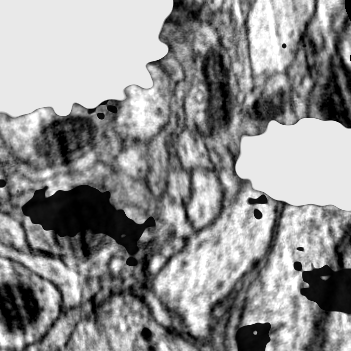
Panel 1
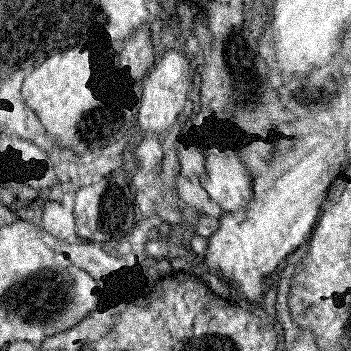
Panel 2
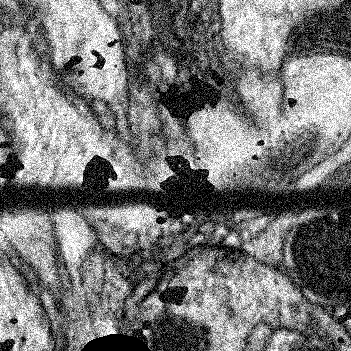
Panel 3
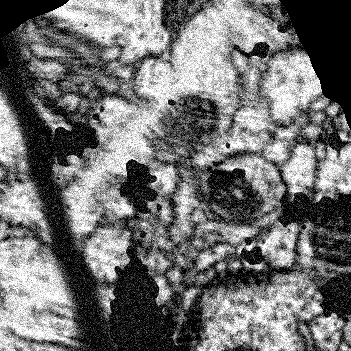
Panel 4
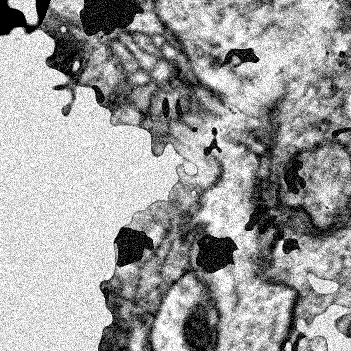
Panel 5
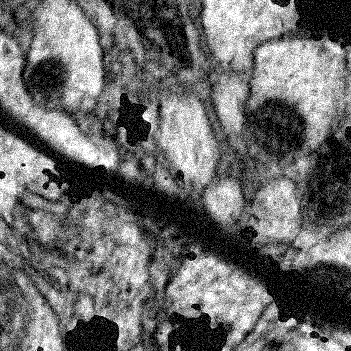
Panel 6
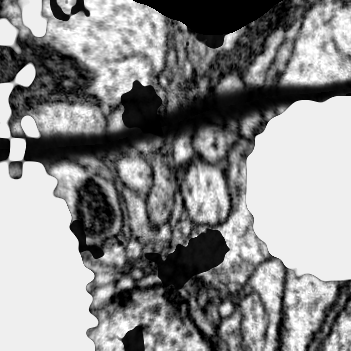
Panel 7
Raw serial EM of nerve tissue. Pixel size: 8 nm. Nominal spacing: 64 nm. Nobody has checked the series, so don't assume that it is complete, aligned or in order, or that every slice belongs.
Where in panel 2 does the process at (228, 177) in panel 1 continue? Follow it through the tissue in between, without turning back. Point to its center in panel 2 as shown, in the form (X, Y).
(255, 158)

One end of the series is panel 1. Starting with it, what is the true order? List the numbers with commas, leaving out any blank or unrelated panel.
1, 2, 4, 7, 3, 6, 5

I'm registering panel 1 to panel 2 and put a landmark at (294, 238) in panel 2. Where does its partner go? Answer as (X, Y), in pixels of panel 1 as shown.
(254, 251)

